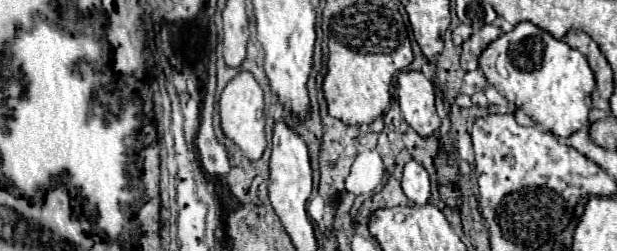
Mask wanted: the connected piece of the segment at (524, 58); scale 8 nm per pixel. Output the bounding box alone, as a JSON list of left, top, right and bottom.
[480,23,594,139]

